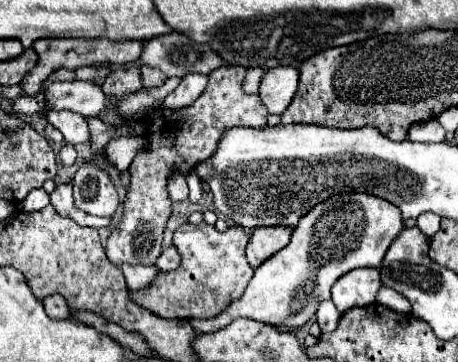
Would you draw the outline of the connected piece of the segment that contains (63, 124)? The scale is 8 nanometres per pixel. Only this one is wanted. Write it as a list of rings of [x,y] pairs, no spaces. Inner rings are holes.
[[[51,110],[47,120],[63,134],[63,140],[67,144],[89,144],[91,132],[85,116],[71,110]]]

